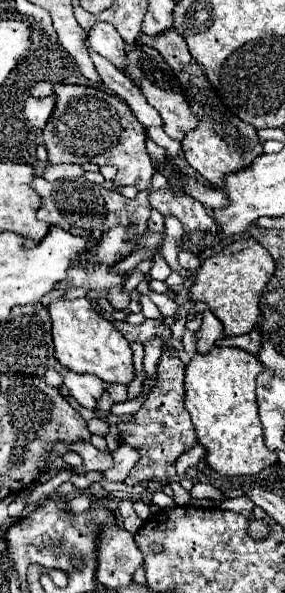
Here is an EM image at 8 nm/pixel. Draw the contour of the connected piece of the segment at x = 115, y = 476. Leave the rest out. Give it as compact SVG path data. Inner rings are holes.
M119 444L119 448L111 456L115 460L115 466L105 472L105 478L113 480L113 482L123 482L127 478L129 470L141 460L141 454L137 454L137 448L129 446L129 444Z

